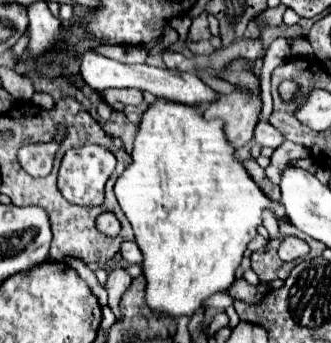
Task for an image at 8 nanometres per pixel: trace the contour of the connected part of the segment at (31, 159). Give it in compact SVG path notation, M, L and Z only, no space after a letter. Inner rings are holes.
M63 132L57 134L57 140L50 143L28 144L18 151L19 163L33 177L45 177L53 168L57 142L63 138Z

